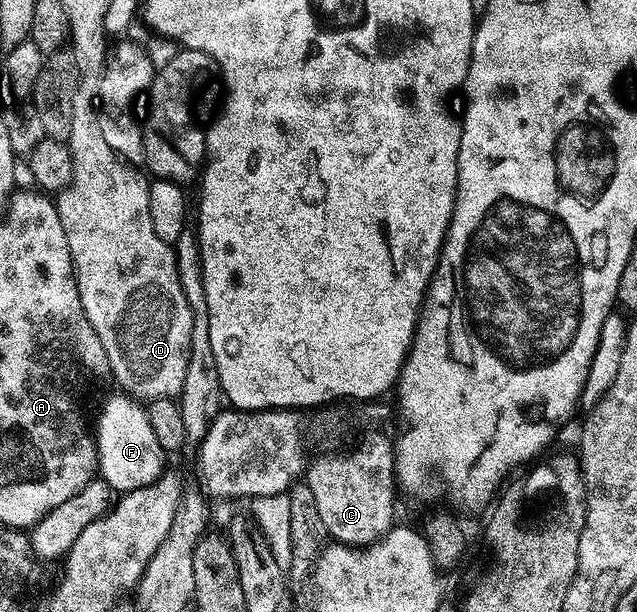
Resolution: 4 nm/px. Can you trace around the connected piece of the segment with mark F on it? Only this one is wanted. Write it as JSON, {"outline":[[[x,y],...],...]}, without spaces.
{"outline":[[[117,395],[105,404],[98,424],[96,420],[98,472],[113,491],[125,494],[132,489],[154,484],[165,473],[166,451],[148,422],[145,407],[127,395]]]}

